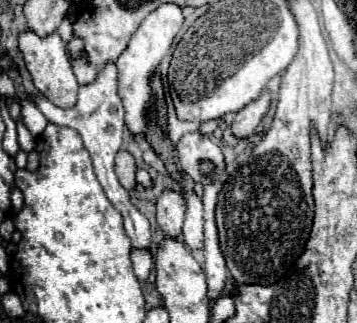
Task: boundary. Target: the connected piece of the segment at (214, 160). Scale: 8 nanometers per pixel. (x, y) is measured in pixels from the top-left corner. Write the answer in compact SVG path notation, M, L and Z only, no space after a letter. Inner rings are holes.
M189 132L183 134L181 140L177 142L177 156L179 156L179 166L185 174L189 174L195 182L207 184L213 176L221 176L225 172L225 160L221 154L221 148L209 138L199 132ZM201 162L211 162L213 164L213 174L203 174L201 172Z

